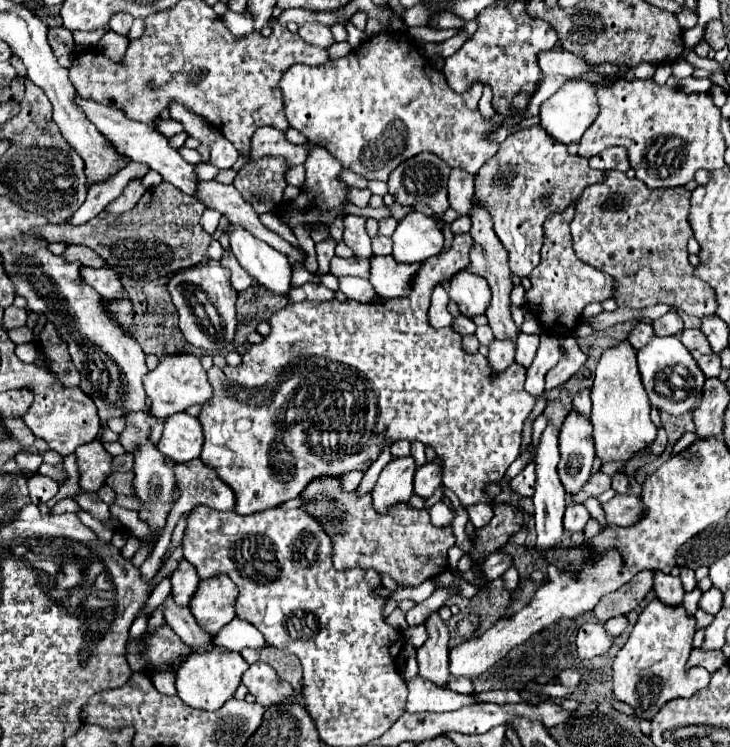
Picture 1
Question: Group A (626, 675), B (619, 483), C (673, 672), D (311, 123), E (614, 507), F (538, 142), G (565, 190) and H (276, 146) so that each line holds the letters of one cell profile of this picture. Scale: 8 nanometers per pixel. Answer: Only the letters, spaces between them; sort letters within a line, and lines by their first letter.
A C
B
D
E
F G
H

